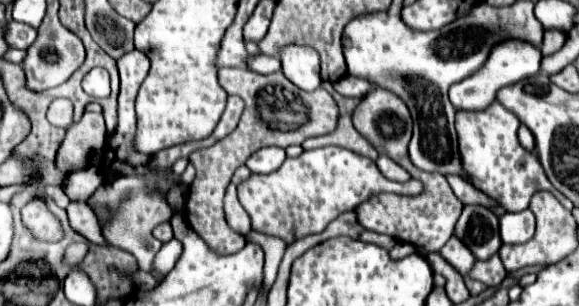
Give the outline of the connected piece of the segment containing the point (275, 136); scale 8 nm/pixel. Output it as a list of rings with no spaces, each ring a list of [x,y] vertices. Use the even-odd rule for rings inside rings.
[[[220,69],[218,81],[226,93],[234,93],[244,99],[244,113],[238,127],[226,135],[222,141],[208,149],[198,149],[190,155],[190,163],[196,167],[196,179],[188,189],[186,199],[186,219],[190,227],[204,239],[204,243],[218,255],[236,253],[246,245],[244,235],[236,233],[224,215],[224,193],[238,167],[262,147],[276,145],[300,145],[308,137],[318,137],[332,133],[338,125],[338,105],[326,89],[316,89],[316,93],[304,93],[292,85],[284,73],[260,75],[250,69]]]

